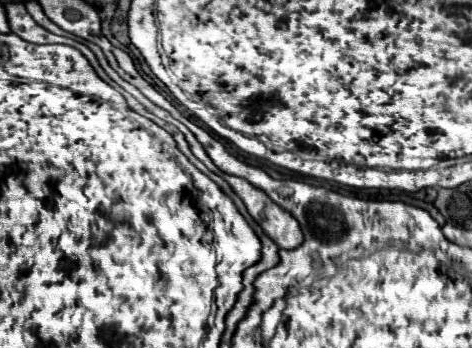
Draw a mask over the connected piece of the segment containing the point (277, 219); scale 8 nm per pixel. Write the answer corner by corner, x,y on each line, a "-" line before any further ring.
221,175
231,189
241,197
245,203
249,215
261,225
261,229
281,247
281,249
297,249
303,241
303,233
299,229
299,223
291,213
275,205
261,189
253,187
241,177
233,175

